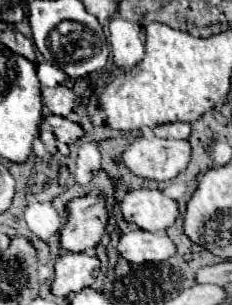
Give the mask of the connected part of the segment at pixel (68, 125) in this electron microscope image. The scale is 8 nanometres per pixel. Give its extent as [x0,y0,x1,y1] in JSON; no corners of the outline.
[44,114,84,144]

